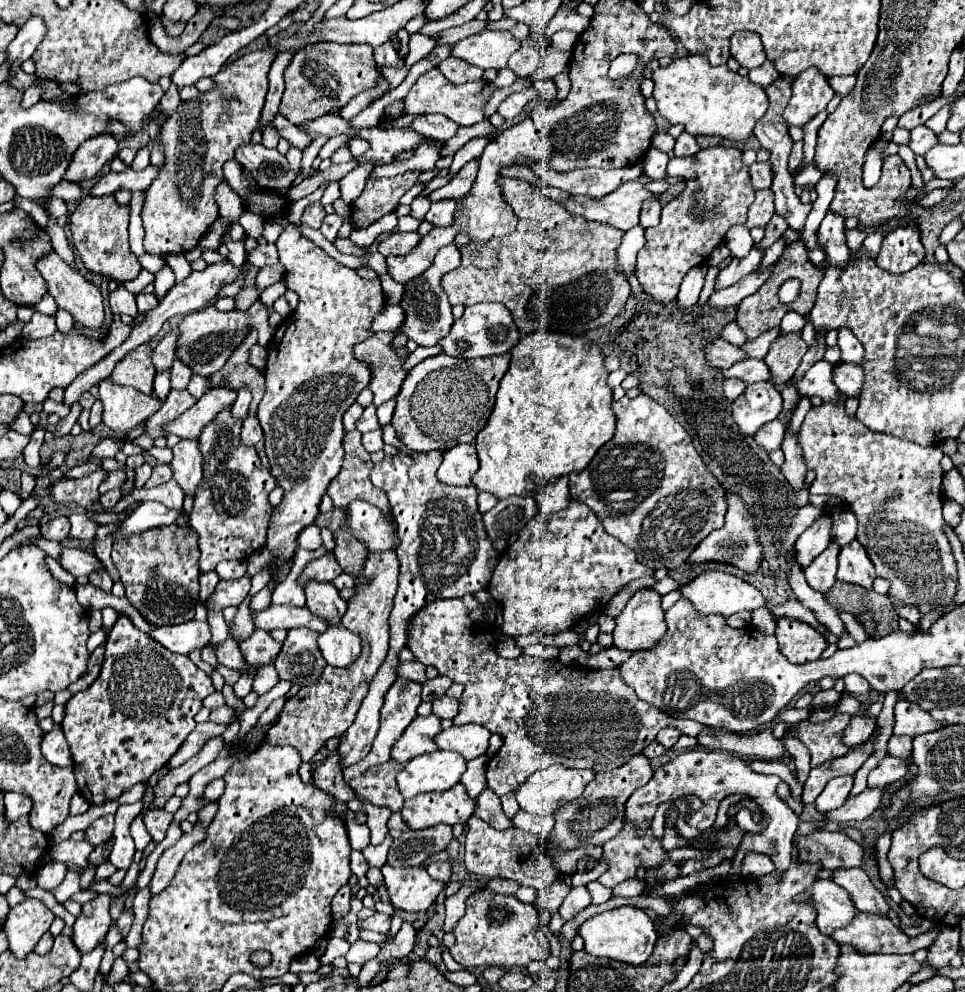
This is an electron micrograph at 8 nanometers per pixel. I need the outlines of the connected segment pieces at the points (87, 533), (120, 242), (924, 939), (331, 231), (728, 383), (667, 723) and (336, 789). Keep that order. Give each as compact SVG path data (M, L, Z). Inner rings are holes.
M80 511L78 513L70 513L68 519L70 519L70 525L72 525L70 537L80 539L82 543L90 543L94 539L94 535L96 535L96 529L100 527L100 523L92 521L90 515L80 515Z
M88 195L80 201L78 209L70 217L70 227L72 227L74 247L82 263L92 273L100 273L120 283L138 277L142 265L128 247L128 219L130 219L130 207L116 203L112 195L102 195L102 197Z
M858 913L856 919L848 927L834 931L832 939L838 945L856 947L860 955L914 953L922 947L930 947L930 943L934 943L934 939L938 937L940 929L942 927L936 925L934 929L930 929L918 937L908 937L888 917Z
M332 213L332 215L326 215L326 217L324 217L324 223L322 223L322 227L320 227L322 235L328 241L334 242L343 224L343 221L344 219L342 219L340 215L336 215L336 213Z
M726 379L724 381L724 395L726 395L728 401L734 401L744 389L746 389L746 385L738 379Z
M464 595L462 599L438 599L426 605L412 619L408 649L416 655L420 663L434 665L440 675L446 675L452 681L464 685L460 713L454 717L454 725L476 723L486 729L494 725L492 733L498 733L504 739L502 749L490 759L486 773L488 787L498 795L514 791L520 783L524 783L524 779L554 763L570 769L616 769L632 755L640 753L646 745L650 745L656 739L658 731L664 727L674 727L688 737L698 737L700 731L706 729L706 725L664 715L650 703L640 701L636 693L628 685L624 685L618 669L592 671L586 667L562 665L558 659L544 661L530 655L518 659L502 659L496 655L494 647L496 627L492 627L484 619L484 611L472 595Z
M334 749L326 755L324 763L314 771L312 781L316 787L332 793L336 803L348 803L350 799L354 799L352 789L348 789L348 785L342 779L342 763L340 763L338 749Z

